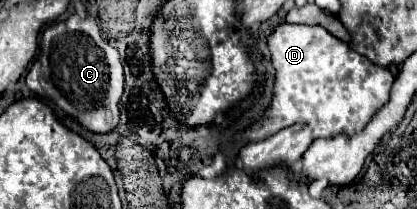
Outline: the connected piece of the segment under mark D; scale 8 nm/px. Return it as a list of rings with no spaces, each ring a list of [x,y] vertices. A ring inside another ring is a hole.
[[[283,23],[269,37],[269,49],[277,71],[273,105],[265,111],[263,119],[243,133],[247,141],[261,141],[303,121],[313,129],[315,139],[333,137],[337,133],[355,135],[389,99],[395,79],[393,73],[369,63],[363,55],[349,51],[347,43],[339,41],[319,25]]]

